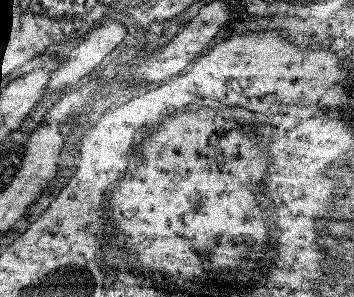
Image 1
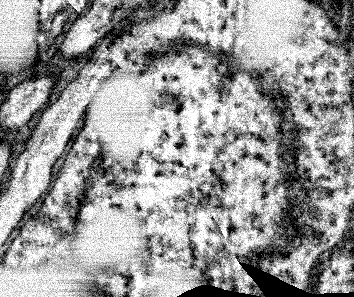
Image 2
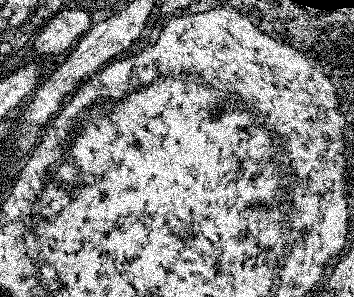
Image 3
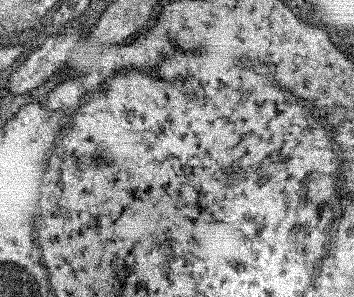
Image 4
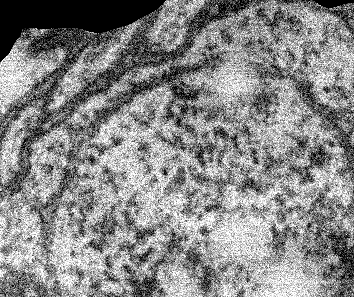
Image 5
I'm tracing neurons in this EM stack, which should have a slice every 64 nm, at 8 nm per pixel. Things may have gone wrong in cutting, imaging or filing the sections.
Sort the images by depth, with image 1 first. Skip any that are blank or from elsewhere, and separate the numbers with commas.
1, 2, 3, 4, 5

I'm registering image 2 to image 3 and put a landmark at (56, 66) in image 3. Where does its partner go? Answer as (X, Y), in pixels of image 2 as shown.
(89, 58)

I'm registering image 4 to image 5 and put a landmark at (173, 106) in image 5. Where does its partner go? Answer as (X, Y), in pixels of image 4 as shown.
(154, 94)

